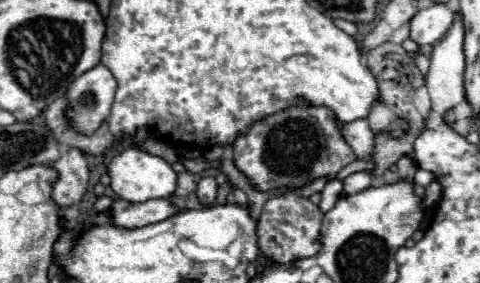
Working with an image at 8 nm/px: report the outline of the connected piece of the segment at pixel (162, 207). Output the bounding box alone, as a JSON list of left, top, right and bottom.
[110,198,176,228]

